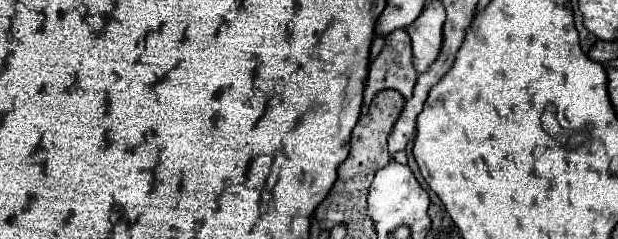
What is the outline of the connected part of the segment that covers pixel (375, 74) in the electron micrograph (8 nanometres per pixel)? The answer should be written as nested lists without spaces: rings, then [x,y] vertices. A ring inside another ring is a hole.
[[[396,30],[386,36],[386,44],[378,58],[370,64],[368,82],[364,88],[364,102],[370,104],[376,92],[392,88],[398,90],[406,100],[412,98],[418,72],[412,66],[410,36],[404,30]]]

